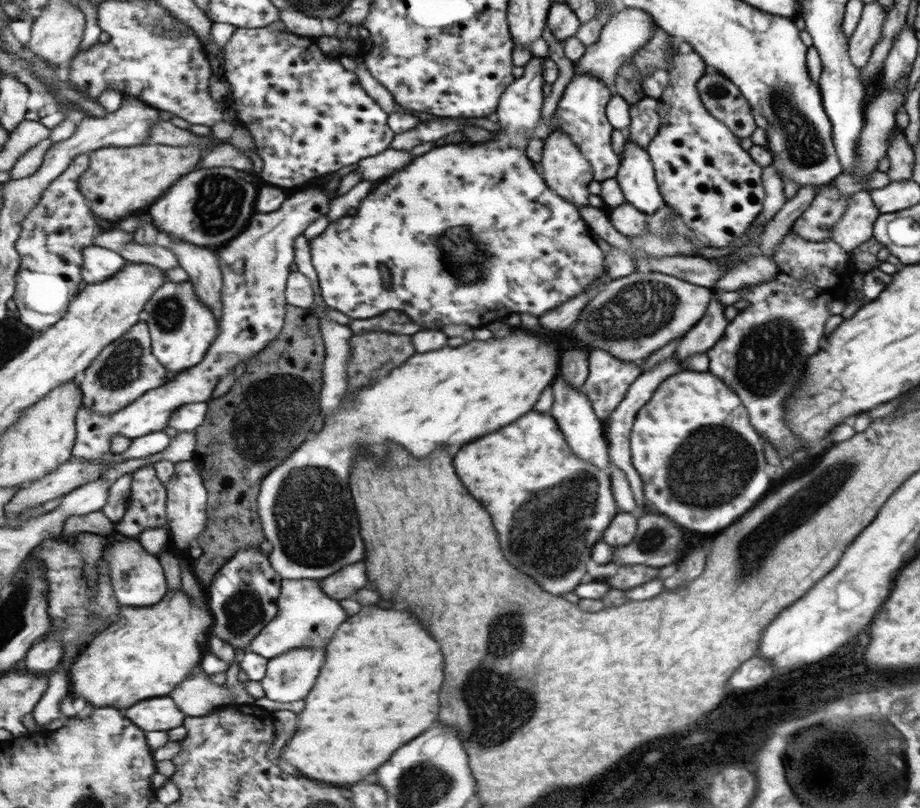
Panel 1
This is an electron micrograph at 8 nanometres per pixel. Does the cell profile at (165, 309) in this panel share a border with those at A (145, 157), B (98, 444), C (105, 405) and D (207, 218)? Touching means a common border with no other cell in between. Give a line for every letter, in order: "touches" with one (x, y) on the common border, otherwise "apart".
A: apart
B: touches (205, 354)
C: touches (160, 361)
D: apart

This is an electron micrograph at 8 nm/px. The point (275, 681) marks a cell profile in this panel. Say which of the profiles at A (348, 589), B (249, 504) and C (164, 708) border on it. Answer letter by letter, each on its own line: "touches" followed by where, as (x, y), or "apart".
A: apart
B: apart
C: apart

